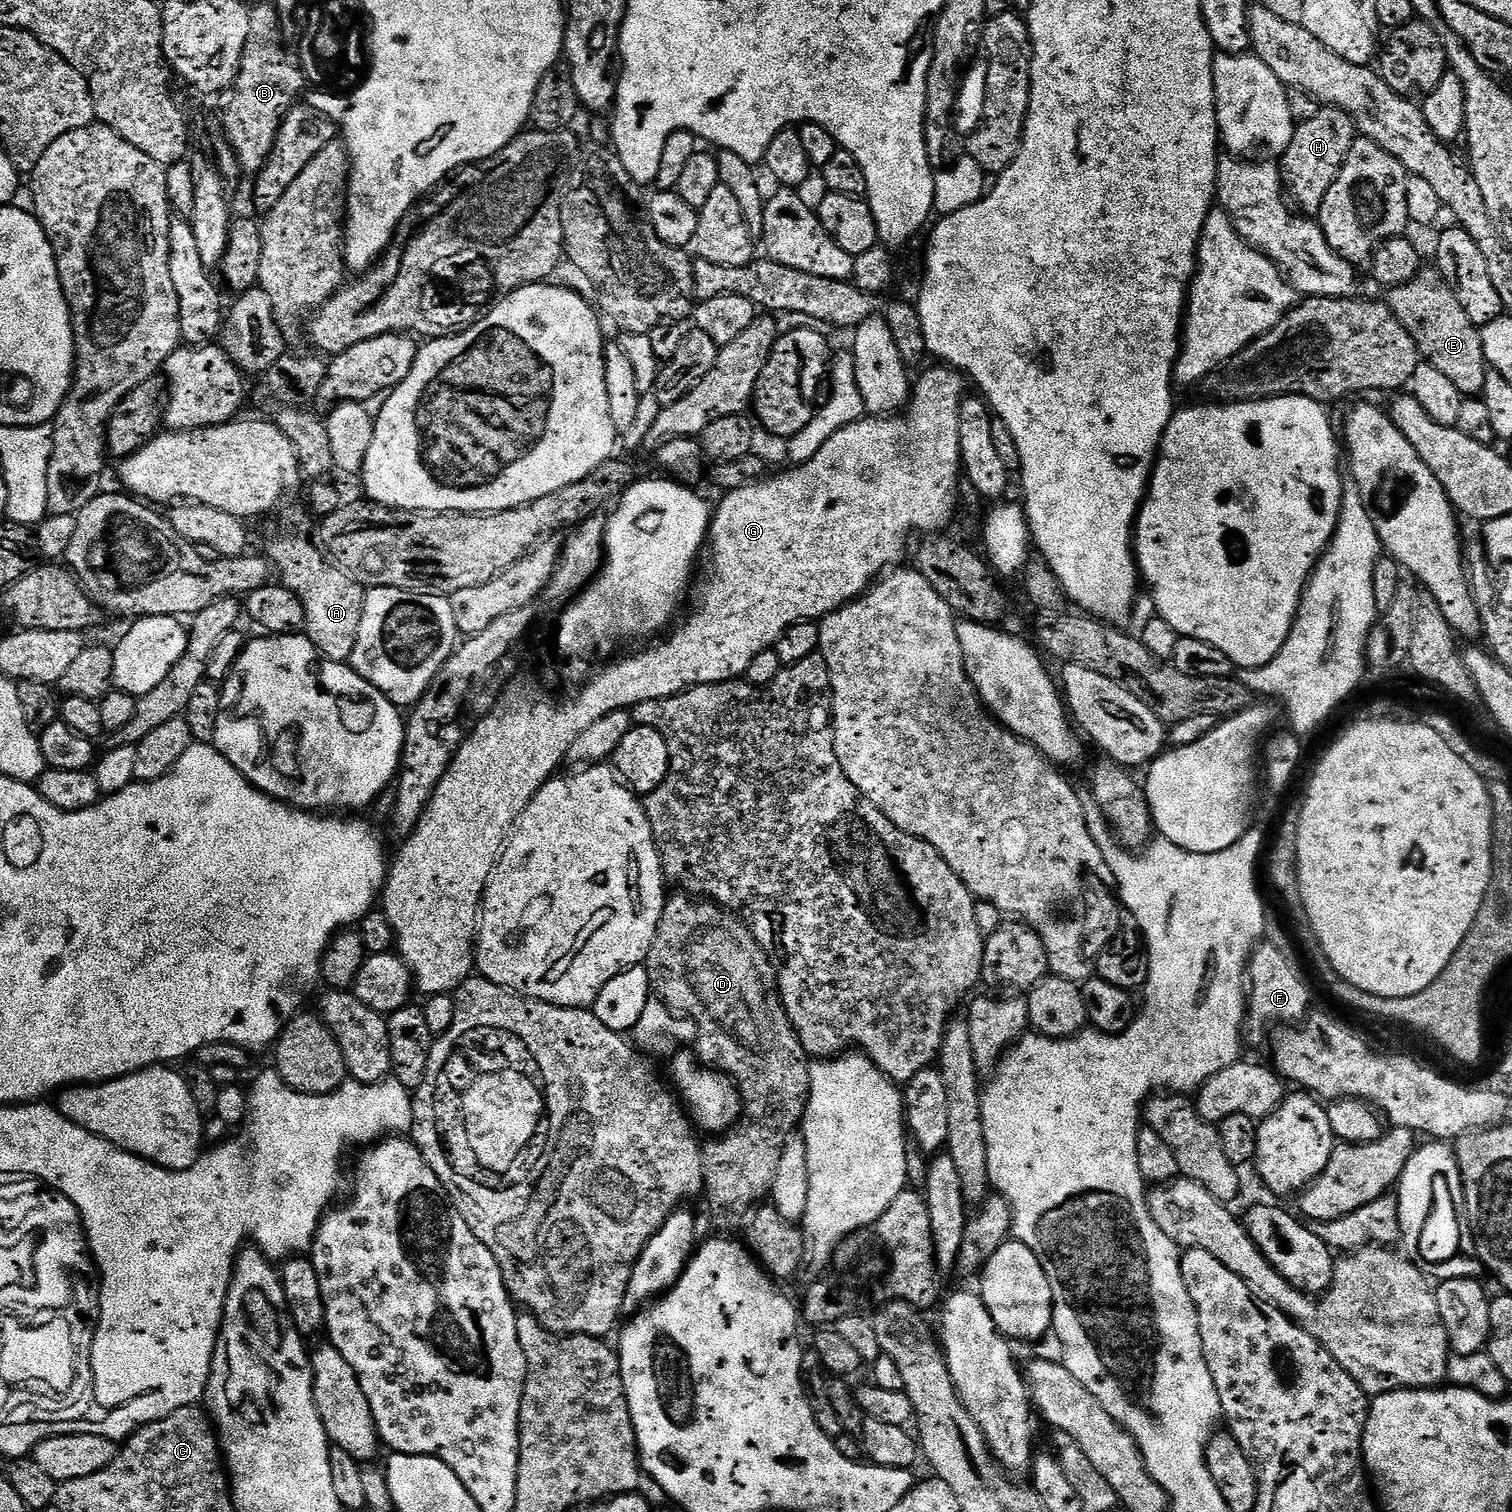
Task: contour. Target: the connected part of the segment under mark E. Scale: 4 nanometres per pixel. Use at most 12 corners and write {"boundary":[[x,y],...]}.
{"boundary":[[1432,266],[1387,295],[1421,357],[1465,398],[1490,371],[1480,328]]}

